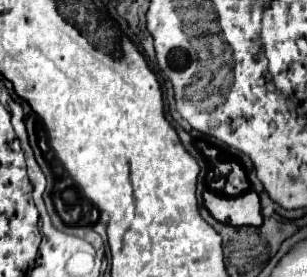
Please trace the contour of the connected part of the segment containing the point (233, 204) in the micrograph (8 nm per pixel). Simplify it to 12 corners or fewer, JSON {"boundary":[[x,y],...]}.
{"boundary":[[207,191],[203,205],[219,223],[259,227],[259,195],[221,197]]}

